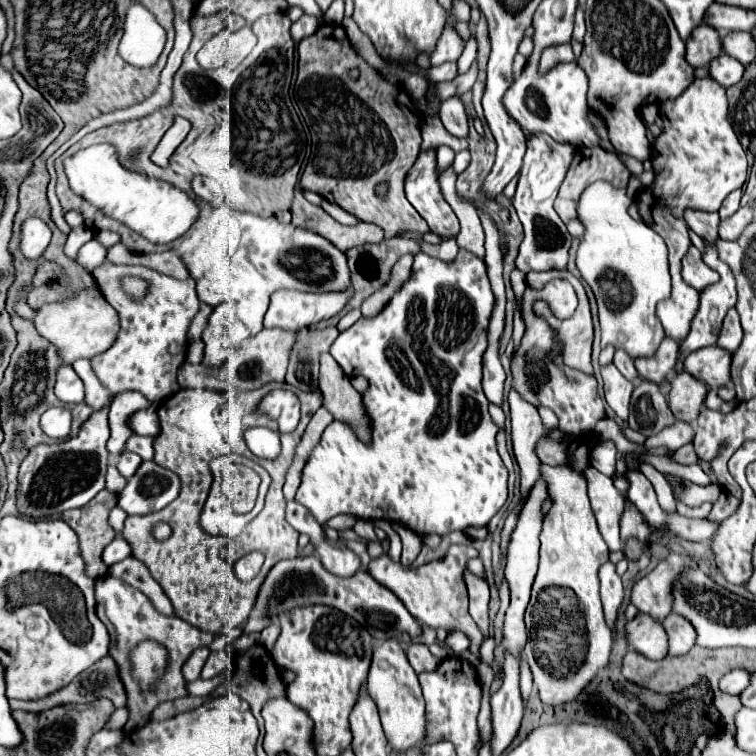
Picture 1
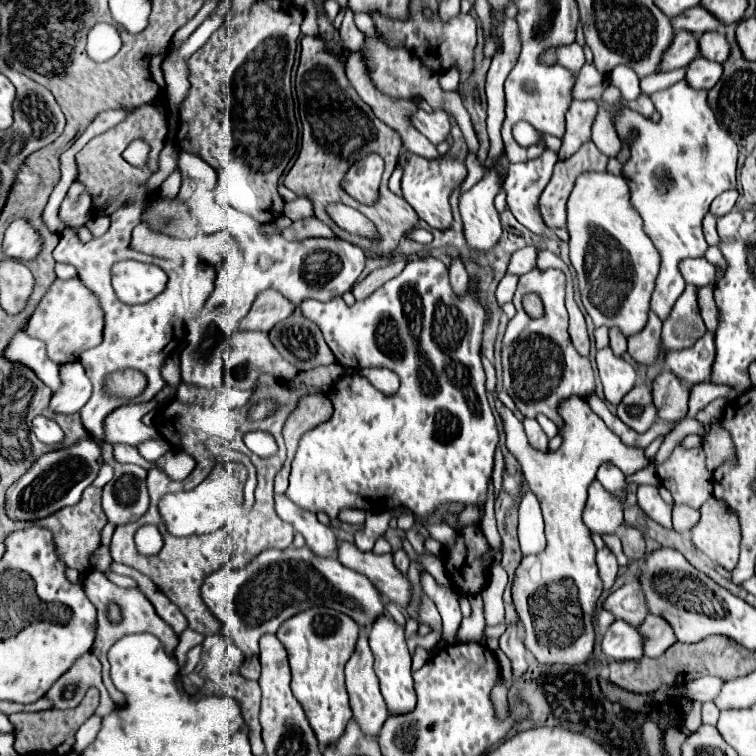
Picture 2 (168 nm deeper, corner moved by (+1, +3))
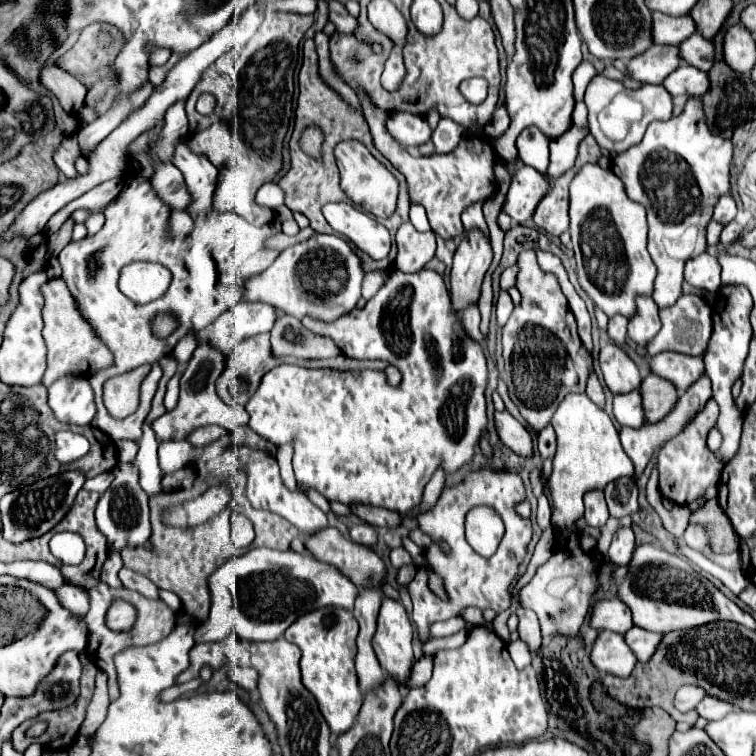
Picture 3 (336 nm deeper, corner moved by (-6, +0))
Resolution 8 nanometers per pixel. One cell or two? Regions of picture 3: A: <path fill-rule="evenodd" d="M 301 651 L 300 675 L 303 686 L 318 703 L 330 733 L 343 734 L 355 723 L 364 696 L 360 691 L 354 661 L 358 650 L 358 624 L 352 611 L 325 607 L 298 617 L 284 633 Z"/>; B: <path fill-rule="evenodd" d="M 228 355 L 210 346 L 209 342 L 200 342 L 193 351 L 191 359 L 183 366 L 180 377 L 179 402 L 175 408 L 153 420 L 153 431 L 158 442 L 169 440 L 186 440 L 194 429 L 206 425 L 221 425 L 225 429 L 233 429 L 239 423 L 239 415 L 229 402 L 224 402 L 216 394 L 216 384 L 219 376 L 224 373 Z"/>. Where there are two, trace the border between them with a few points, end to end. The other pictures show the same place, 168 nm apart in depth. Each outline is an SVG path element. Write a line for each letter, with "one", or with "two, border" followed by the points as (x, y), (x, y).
A: one
B: one

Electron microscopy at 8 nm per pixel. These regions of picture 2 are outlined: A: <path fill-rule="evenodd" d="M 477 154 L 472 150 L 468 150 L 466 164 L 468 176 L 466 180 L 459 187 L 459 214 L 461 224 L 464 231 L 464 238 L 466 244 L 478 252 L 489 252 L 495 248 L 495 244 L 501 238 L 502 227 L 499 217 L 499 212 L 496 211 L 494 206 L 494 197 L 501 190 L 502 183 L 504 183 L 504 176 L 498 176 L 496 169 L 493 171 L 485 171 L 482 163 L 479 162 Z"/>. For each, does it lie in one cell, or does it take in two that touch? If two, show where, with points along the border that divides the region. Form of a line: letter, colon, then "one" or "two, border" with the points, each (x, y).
A: two, border (486, 171), (475, 184), (459, 195)

